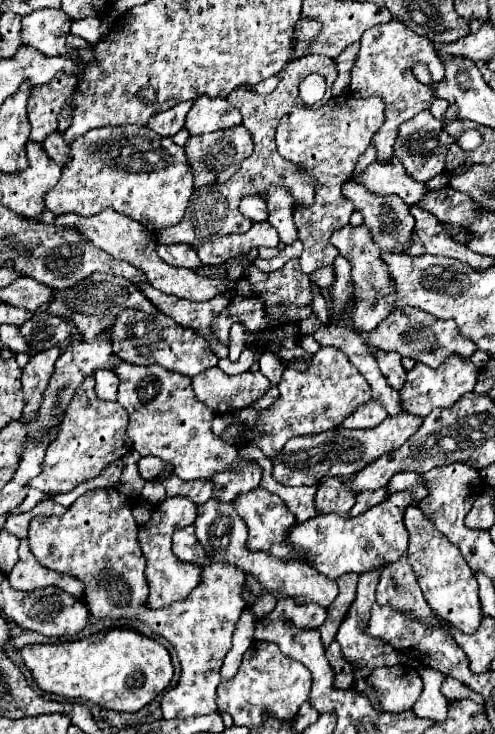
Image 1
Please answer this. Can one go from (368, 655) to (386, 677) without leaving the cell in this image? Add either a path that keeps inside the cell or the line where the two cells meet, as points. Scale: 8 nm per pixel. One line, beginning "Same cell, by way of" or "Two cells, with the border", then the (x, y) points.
Two cells, with the border (386, 711), (381, 706), (378, 694), (374, 691), (374, 686), (368, 679), (377, 668), (407, 664)

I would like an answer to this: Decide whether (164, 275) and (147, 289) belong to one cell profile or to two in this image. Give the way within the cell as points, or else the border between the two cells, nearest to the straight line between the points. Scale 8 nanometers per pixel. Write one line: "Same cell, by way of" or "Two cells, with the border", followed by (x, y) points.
Two cells, with the border (147, 282), (153, 288), (165, 294), (195, 302), (206, 302), (222, 293), (232, 293), (233, 295)

